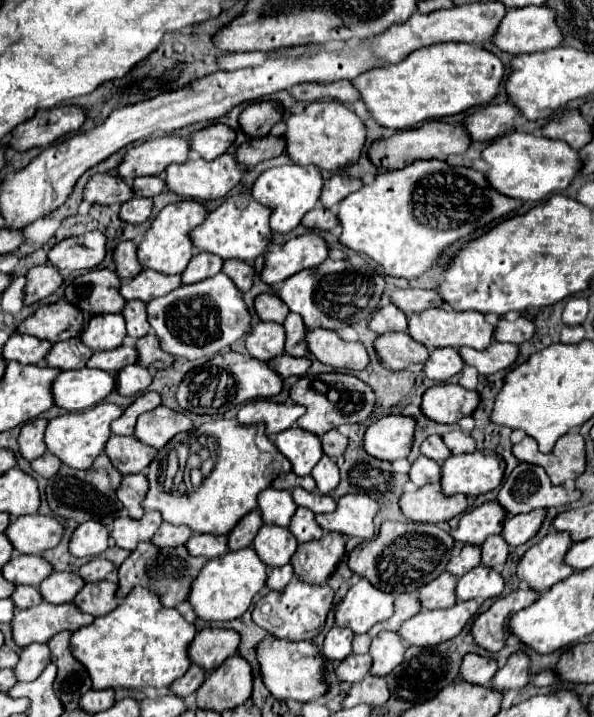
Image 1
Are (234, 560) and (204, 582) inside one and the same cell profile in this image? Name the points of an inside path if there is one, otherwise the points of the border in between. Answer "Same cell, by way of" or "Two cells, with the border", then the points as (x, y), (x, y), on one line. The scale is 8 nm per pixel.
Same cell, by way of (212, 579)

